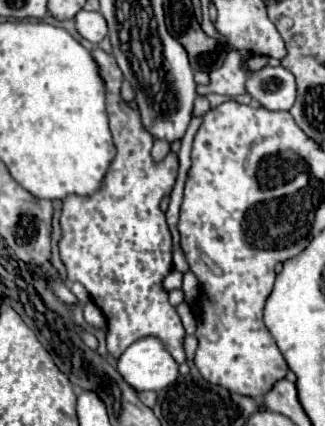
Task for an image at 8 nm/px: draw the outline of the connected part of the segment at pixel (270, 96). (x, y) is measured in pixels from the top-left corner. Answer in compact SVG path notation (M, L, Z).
M264 67L250 73L248 95L270 111L288 111L296 101L296 79L284 67Z

